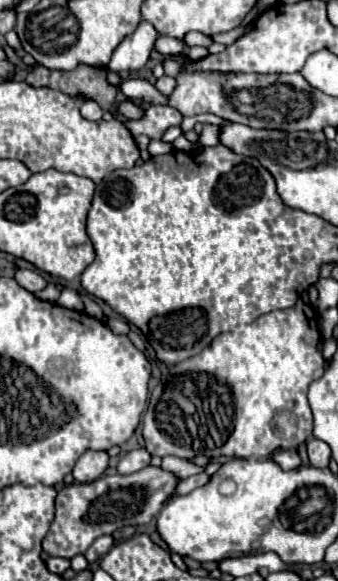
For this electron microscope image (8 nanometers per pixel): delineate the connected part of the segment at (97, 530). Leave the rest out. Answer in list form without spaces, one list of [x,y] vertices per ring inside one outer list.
[[[145,467],[137,473],[131,473],[131,475],[103,475],[91,483],[71,483],[71,485],[65,485],[57,499],[55,499],[55,519],[49,527],[49,533],[45,535],[43,539],[43,551],[51,557],[65,557],[65,559],[71,559],[75,557],[77,553],[85,553],[89,549],[89,545],[105,535],[105,533],[113,533],[121,527],[127,527],[127,525],[147,525],[159,511],[161,507],[165,505],[167,497],[173,493],[175,489],[175,483],[177,483],[177,477],[169,471],[163,471],[161,467]]]

